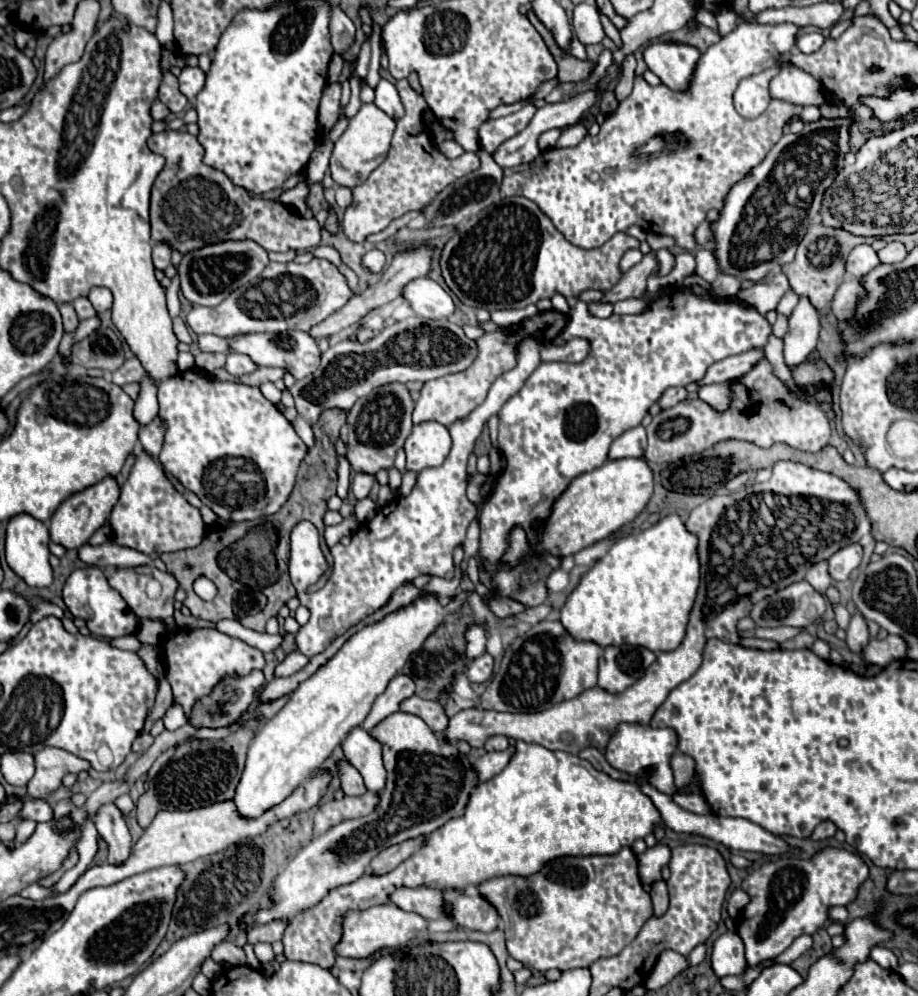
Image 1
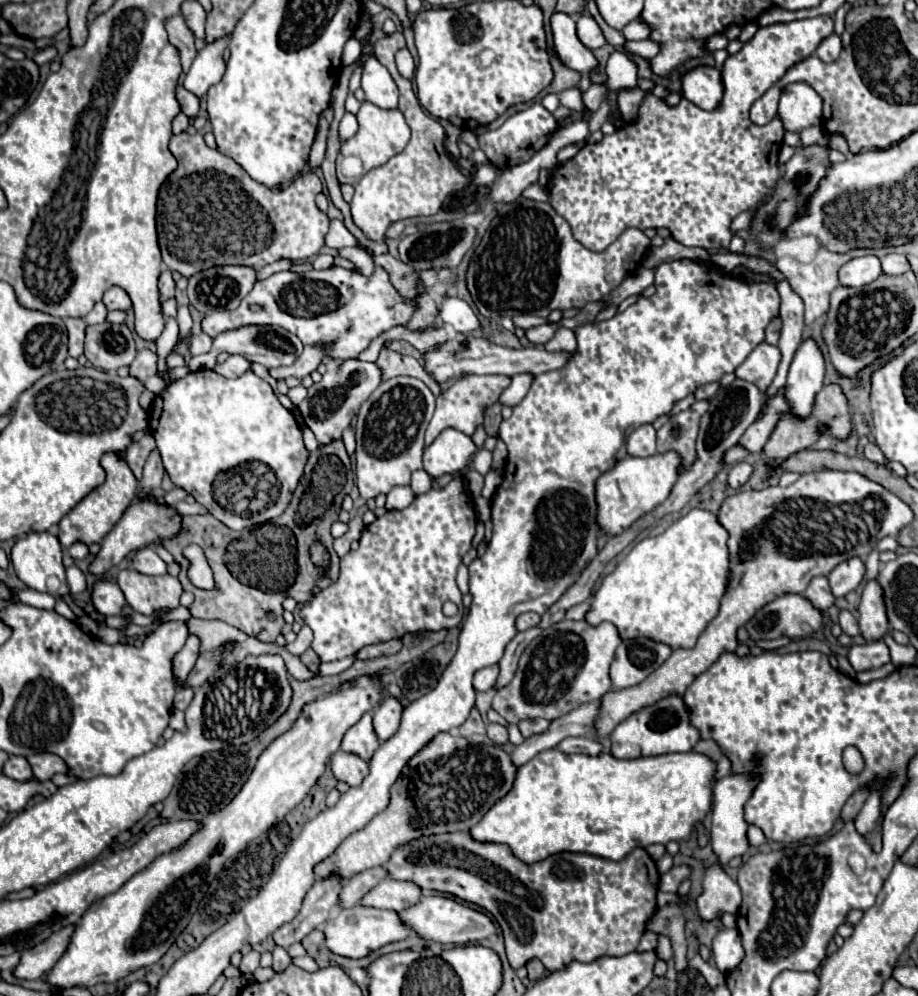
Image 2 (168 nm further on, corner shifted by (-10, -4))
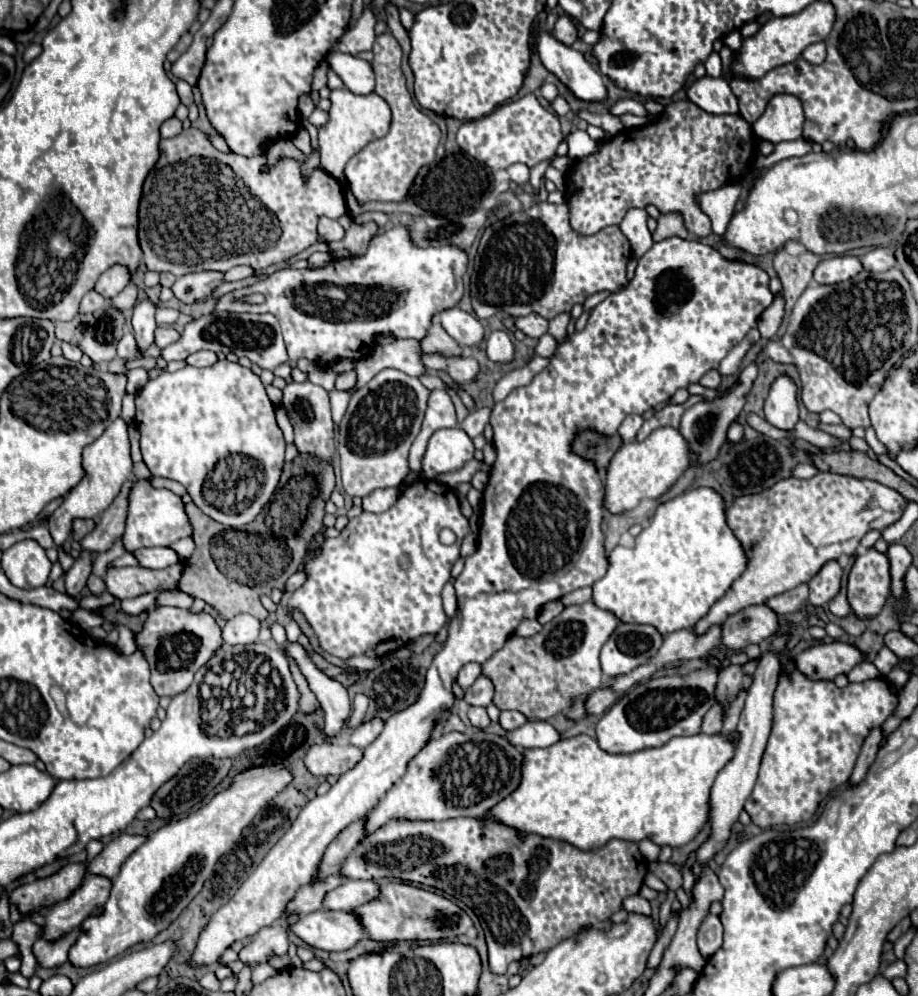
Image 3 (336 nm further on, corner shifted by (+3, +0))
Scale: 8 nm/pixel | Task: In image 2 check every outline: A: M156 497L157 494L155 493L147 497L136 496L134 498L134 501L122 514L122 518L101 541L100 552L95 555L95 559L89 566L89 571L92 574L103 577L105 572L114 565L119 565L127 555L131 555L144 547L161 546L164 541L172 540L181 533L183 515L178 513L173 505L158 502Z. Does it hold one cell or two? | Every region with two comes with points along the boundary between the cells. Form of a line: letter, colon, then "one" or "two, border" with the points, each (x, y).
A: one

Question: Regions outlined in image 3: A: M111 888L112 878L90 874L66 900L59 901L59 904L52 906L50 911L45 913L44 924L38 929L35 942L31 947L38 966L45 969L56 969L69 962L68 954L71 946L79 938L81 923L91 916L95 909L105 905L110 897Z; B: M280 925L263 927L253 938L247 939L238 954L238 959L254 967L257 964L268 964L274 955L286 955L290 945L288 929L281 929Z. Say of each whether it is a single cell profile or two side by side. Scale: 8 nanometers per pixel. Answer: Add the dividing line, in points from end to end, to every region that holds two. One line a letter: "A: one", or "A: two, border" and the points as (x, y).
A: two, border (41, 927), (43, 936), (48, 939), (56, 939), (69, 932), (75, 926), (79, 927)
B: one

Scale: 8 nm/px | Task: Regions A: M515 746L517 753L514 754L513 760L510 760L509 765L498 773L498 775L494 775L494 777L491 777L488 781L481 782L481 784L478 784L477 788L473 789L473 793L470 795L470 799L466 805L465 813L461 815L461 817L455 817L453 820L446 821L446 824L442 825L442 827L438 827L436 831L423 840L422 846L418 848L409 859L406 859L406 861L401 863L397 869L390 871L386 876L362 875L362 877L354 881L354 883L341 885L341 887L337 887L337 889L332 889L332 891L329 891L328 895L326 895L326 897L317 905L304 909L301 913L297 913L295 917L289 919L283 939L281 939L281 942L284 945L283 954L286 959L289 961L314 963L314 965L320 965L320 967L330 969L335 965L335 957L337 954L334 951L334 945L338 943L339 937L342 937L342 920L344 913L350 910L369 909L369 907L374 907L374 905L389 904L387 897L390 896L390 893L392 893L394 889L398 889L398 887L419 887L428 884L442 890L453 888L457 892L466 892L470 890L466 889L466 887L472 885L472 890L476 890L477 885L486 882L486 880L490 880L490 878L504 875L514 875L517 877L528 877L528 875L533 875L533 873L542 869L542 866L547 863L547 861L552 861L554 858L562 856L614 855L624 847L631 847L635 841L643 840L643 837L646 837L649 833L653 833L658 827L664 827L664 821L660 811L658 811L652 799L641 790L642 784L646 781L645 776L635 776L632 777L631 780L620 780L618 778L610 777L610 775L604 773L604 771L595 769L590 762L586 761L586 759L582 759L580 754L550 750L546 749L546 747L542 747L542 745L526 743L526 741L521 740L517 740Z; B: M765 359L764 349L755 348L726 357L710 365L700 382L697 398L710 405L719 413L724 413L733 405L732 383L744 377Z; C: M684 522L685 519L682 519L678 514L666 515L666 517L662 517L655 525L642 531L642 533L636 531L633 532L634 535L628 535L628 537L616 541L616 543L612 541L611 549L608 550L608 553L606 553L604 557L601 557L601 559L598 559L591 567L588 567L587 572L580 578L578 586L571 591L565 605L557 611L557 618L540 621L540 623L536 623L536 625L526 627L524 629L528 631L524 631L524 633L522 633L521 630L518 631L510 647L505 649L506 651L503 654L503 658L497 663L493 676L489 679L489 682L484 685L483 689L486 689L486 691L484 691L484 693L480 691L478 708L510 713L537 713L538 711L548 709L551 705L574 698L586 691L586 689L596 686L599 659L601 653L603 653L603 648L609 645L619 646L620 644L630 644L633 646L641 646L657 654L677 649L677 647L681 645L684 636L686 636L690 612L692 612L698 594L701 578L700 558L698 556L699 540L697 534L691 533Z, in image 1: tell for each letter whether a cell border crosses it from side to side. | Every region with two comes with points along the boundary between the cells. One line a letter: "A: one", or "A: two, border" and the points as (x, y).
A: one
B: two, border (732, 382), (724, 380), (701, 386)
C: two, border (556, 618), (575, 638), (579, 640), (593, 640), (603, 647)

